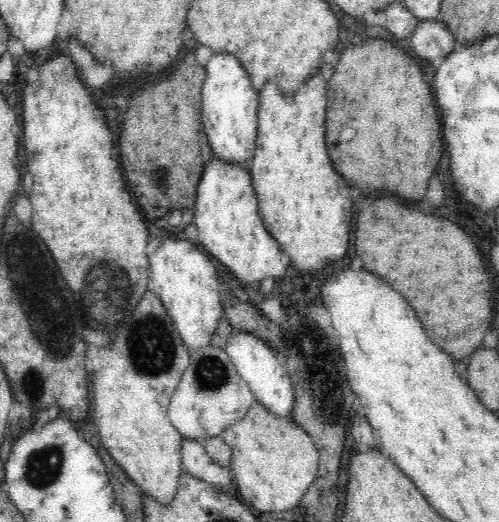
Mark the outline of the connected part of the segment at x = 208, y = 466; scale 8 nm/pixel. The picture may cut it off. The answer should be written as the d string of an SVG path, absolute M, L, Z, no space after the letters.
M183 440L181 461L183 471L188 471L188 475L220 488L220 491L224 491L226 495L236 495L232 473L228 467L220 466L212 460L212 457L205 451L203 443Z

